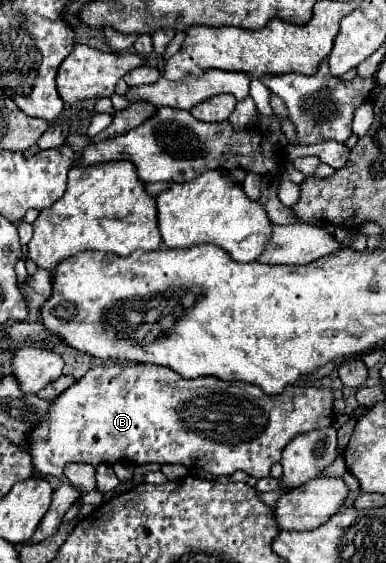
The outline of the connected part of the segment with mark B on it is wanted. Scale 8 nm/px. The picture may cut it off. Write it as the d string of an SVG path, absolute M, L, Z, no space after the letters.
M137 362L137 364L103 364L103 366L95 366L91 368L81 380L77 380L71 388L67 388L61 396L57 396L53 400L53 406L51 406L51 412L47 414L45 422L39 424L33 432L31 432L31 446L27 448L33 456L33 466L35 470L39 470L41 474L45 476L61 476L63 474L63 468L65 464L69 462L85 462L85 464L93 464L93 466L99 466L99 464L113 464L117 460L129 460L129 462L135 462L135 464L147 464L147 462L159 462L159 464L185 464L189 466L189 460L191 456L197 458L197 466L201 466L203 470L211 472L211 474L227 474L231 476L233 472L241 470L253 478L265 478L269 476L269 470L273 464L277 464L281 460L281 452L283 448L299 434L305 434L305 432L313 432L313 430L319 430L319 428L327 428L333 424L333 390L329 388L315 388L315 386L307 386L307 388L301 388L301 386L287 386L285 392L277 394L275 398L269 398L261 392L261 388L253 386L253 384L241 384L241 386L235 386L237 382L225 382L225 380L219 380L219 378L213 378L213 376L201 376L201 378L193 378L193 380L185 380L185 378L179 378L177 372L173 372L171 368L167 366L153 366L153 364L143 364L143 362Z

